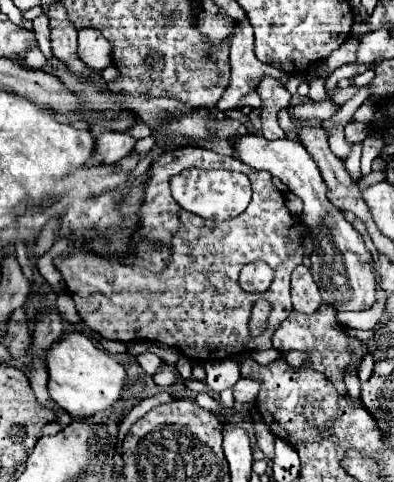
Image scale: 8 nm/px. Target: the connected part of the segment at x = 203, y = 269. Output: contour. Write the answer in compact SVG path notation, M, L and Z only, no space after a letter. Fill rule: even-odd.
M172 149L152 163L140 213L142 227L134 235L134 259L110 261L80 249L56 259L56 267L84 323L104 339L164 343L176 347L188 359L202 363L226 359L238 351L270 349L274 331L292 311L290 275L302 263L302 257L312 253L308 229L298 229L298 219L288 213L284 195L272 185L272 175L210 149ZM190 167L236 169L244 173L252 183L250 207L242 215L222 223L182 211L170 195L170 177ZM252 261L264 261L276 271L272 287L262 293L248 293L238 285L242 267ZM144 291L160 293L160 299L138 299ZM258 299L268 299L272 313L264 335L250 337L248 319Z

